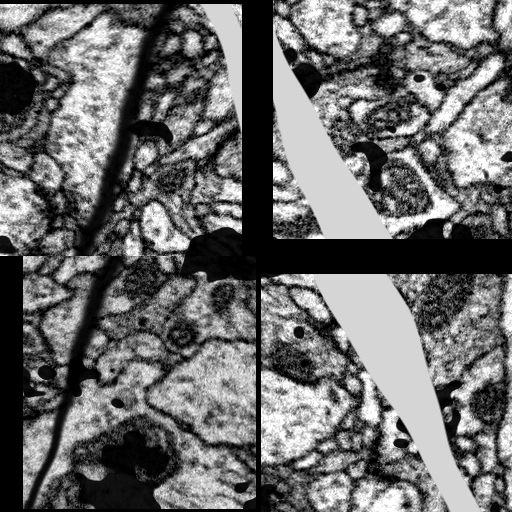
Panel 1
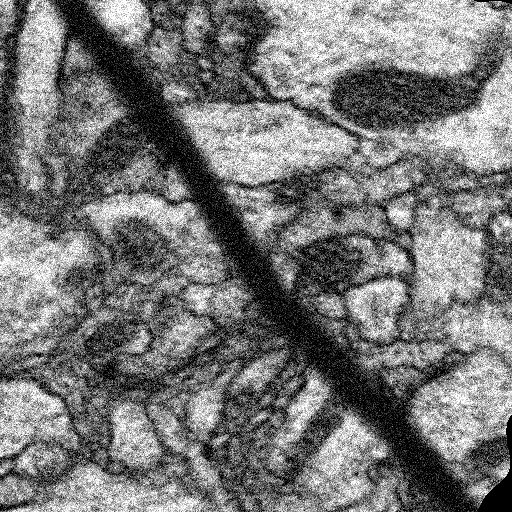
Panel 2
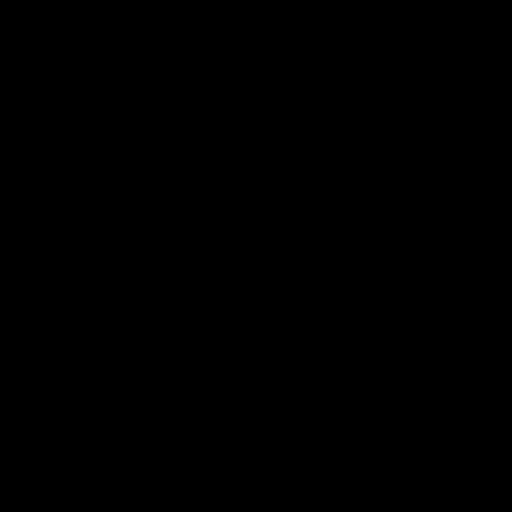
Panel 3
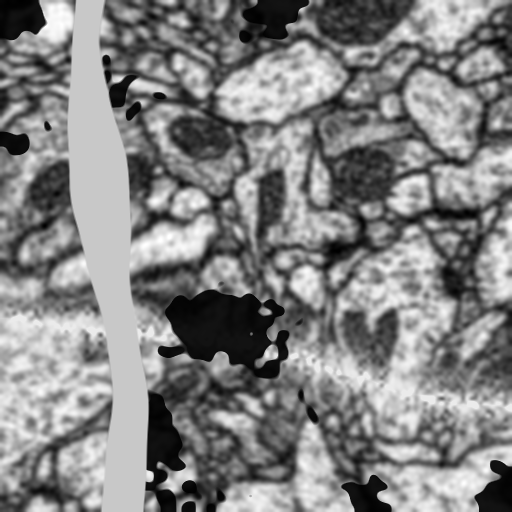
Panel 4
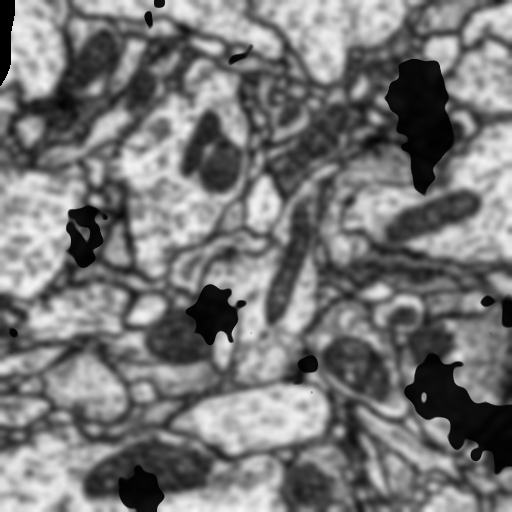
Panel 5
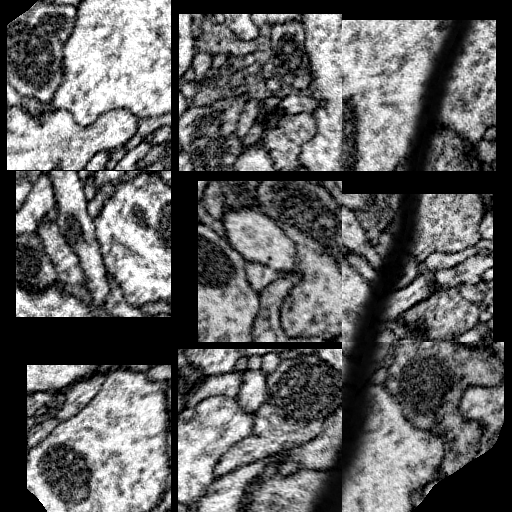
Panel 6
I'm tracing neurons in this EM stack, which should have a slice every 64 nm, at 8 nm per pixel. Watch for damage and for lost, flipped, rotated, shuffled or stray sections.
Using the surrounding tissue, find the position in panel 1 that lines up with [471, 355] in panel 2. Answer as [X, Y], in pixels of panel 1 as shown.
[37, 274]

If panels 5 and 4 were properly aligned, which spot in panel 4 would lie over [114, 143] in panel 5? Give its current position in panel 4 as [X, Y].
[454, 330]

